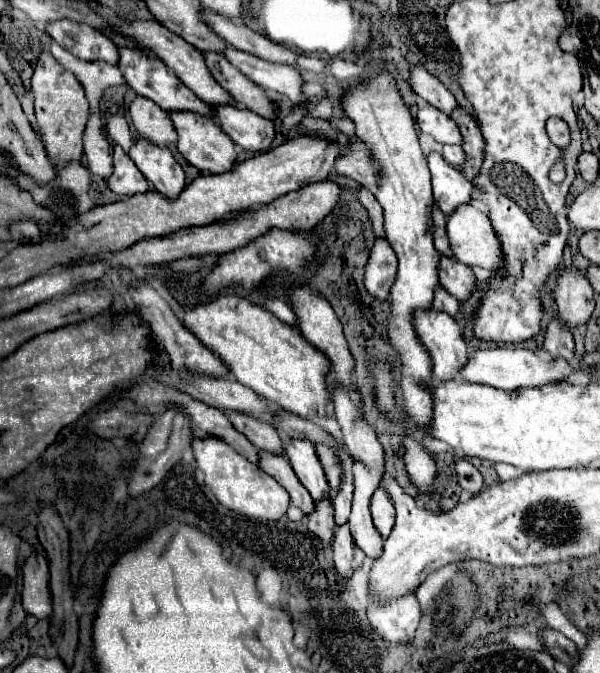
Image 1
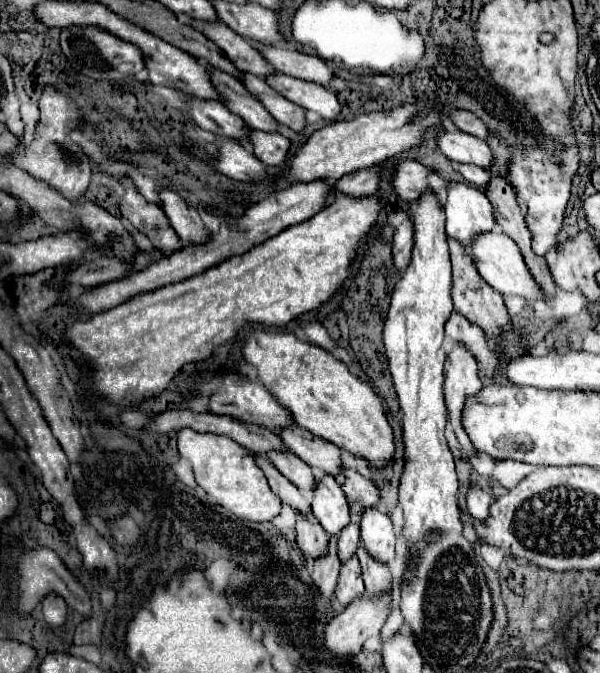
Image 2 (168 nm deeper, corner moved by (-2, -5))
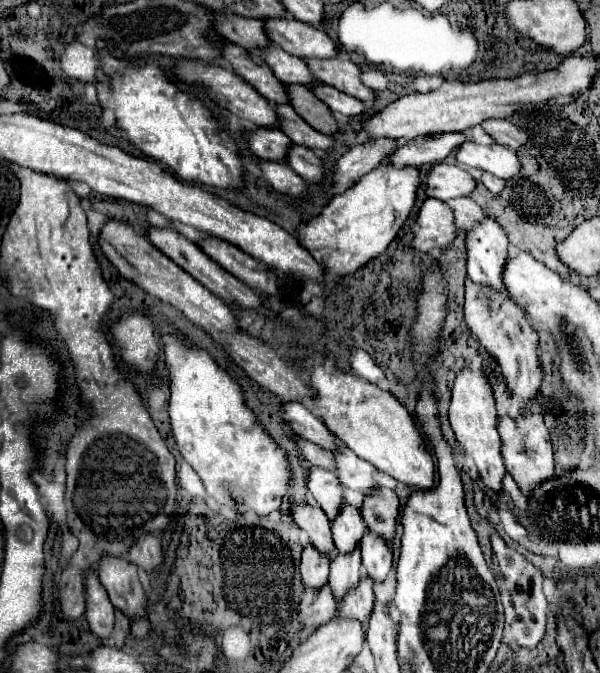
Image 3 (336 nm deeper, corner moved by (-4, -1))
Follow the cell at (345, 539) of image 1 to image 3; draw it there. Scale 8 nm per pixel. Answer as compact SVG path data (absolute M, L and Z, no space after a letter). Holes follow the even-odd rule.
M362 578L358 588L350 592L342 602L340 602L340 616L342 618L352 618L360 620L362 624L368 622L368 616L372 614L372 604L374 604L374 590L372 590L372 580Z

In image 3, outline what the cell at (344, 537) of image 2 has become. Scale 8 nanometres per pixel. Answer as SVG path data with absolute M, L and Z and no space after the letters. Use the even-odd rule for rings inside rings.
M356 548L352 554L334 554L332 562L330 562L330 588L332 594L336 598L336 602L340 602L348 592L352 592L356 588L356 584L360 582L360 548Z

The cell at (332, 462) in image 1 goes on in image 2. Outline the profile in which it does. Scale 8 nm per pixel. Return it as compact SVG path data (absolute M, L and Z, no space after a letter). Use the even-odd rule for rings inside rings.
M342 468L342 476L344 476L342 492L350 504L352 516L360 516L366 508L376 506L380 494L376 484L370 478L364 478L352 468Z

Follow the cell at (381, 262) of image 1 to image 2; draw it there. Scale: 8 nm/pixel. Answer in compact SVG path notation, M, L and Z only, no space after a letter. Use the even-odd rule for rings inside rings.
M406 218L400 228L394 230L392 240L392 258L394 258L394 270L402 272L410 264L410 250L412 250L412 222Z

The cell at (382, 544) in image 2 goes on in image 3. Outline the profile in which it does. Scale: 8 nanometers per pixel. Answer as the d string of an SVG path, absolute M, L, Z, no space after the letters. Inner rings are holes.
M368 532L360 542L360 550L362 550L362 566L366 570L366 576L372 582L384 582L392 568L392 552L388 544L380 536Z

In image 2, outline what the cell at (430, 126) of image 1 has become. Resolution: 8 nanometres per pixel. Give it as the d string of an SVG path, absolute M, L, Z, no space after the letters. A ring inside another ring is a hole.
M440 132L438 134L438 148L444 156L458 164L476 164L482 168L490 168L492 152L484 140L464 132Z

